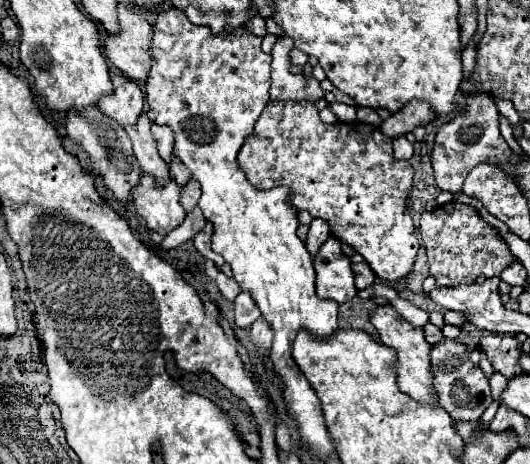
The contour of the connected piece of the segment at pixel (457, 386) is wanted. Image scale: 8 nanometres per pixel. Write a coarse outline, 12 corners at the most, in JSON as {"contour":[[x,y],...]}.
{"contour":[[444,338],[432,372],[440,406],[478,420],[492,404],[486,374],[466,346]]}

